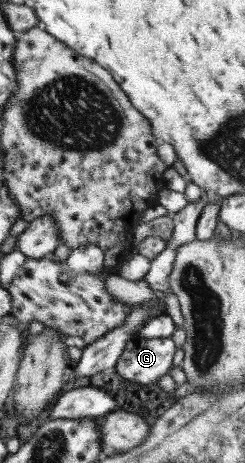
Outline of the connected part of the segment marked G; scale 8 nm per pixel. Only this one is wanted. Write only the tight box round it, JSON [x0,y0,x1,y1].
[113,335,175,385]

